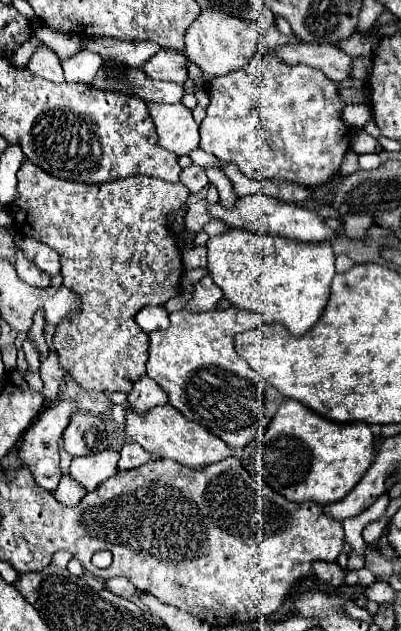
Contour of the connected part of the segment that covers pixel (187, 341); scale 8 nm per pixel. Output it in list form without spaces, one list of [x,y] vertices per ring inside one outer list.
[[[148,306],[136,314],[136,324],[144,332],[150,332],[148,376],[164,388],[170,404],[188,420],[198,422],[234,450],[242,450],[268,426],[284,396],[256,374],[234,350],[234,336],[238,332],[254,330],[262,324],[262,318],[256,312],[234,306],[200,314],[180,310],[172,312],[168,322],[164,306]]]

